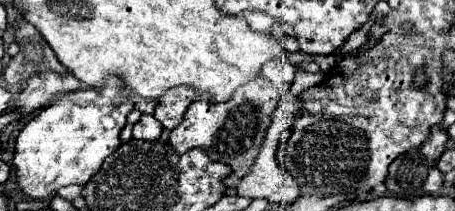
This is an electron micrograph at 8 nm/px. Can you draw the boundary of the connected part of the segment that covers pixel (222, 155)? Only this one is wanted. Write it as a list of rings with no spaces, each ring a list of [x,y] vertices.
[[[267,77],[245,83],[227,103],[207,103],[207,99],[203,99],[201,95],[187,107],[183,121],[171,131],[169,143],[179,155],[187,153],[193,147],[205,149],[211,161],[219,161],[231,167],[231,175],[227,175],[223,183],[227,187],[235,187],[235,183],[239,183],[239,179],[251,169],[251,163],[255,161],[255,155],[259,153],[259,147],[263,143],[265,131],[273,121],[273,111],[279,99],[281,93]]]

